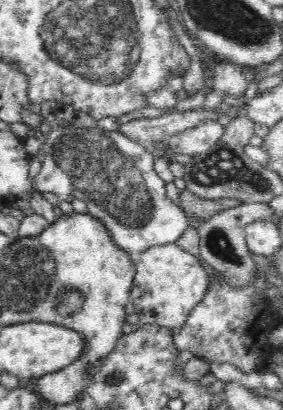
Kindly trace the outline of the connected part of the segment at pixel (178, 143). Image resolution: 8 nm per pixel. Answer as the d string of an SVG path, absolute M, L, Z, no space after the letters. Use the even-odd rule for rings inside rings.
M207 119L196 127L171 136L167 144L176 154L203 155L216 146L223 134L225 134L223 125Z

